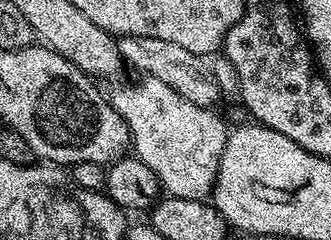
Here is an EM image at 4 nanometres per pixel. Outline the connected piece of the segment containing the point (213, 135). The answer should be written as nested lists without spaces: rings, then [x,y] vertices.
[[[144,76],[137,84],[124,84],[121,88],[114,89],[110,92],[110,99],[114,110],[118,110],[118,114],[126,122],[131,151],[142,162],[146,162],[150,170],[154,170],[154,174],[160,179],[161,189],[170,196],[204,200],[216,184],[222,150],[230,131],[229,125],[224,125],[223,118],[216,110],[203,108],[182,98],[178,90],[166,86],[166,82],[158,82],[158,78],[153,76]]]

